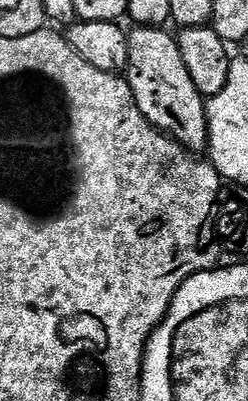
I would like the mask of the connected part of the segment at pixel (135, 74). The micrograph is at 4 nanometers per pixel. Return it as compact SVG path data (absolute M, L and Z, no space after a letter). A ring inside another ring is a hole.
M135 27L133 31L129 33L128 66L124 75L136 98L136 106L140 106L140 114L144 114L152 126L177 140L183 148L205 149L208 144L206 100L200 90L196 90L196 82L192 82L188 66L184 66L177 39L169 36L166 28Z

